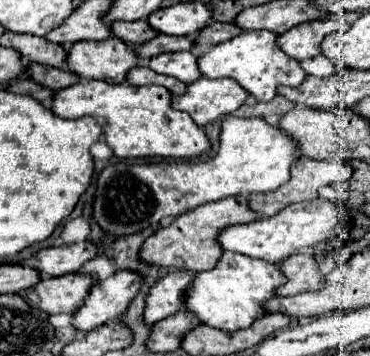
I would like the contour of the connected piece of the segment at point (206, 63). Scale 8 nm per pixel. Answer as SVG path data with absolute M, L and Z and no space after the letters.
M242 31L242 35L218 43L212 49L208 49L204 55L200 55L198 69L208 79L230 77L238 81L240 87L244 87L254 101L270 101L276 95L276 87L280 85L296 87L306 77L306 73L300 69L300 63L296 59L290 59L288 55L284 55L284 51L278 51L278 45L274 43L276 37L278 35L268 31L250 31L250 33Z

